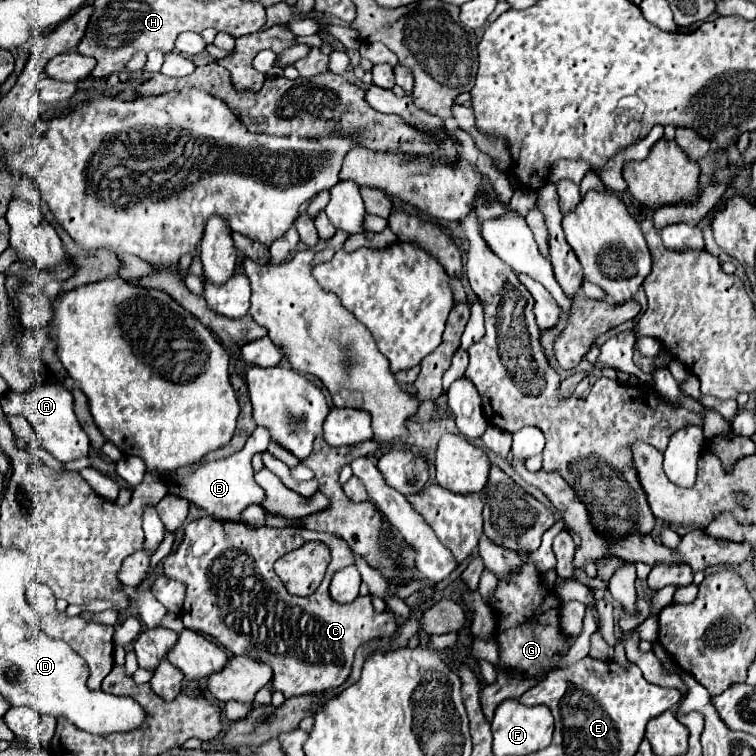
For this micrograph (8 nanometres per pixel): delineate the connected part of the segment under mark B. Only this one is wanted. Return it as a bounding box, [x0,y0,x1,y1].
[169,428,271,520]

